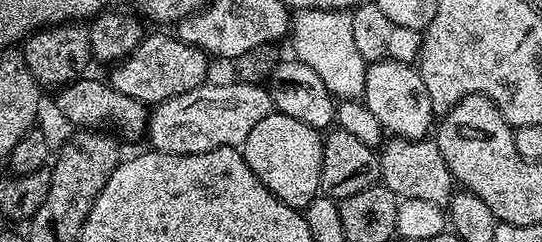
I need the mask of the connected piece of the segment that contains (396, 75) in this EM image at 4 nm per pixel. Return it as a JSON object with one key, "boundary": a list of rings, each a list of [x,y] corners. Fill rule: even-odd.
{"boundary":[[[395,60],[374,61],[367,68],[365,87],[363,102],[379,119],[386,132],[411,140],[424,140],[428,136],[435,114],[424,80],[412,64]]]}

